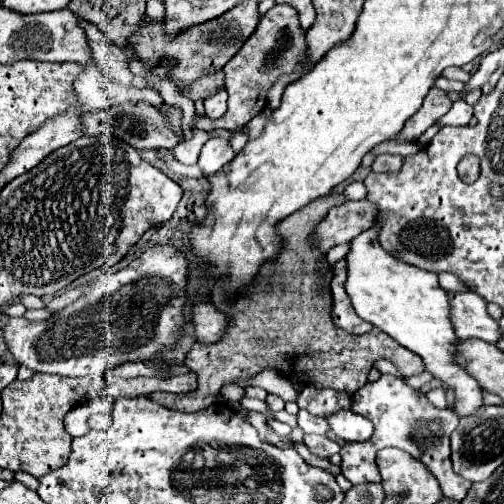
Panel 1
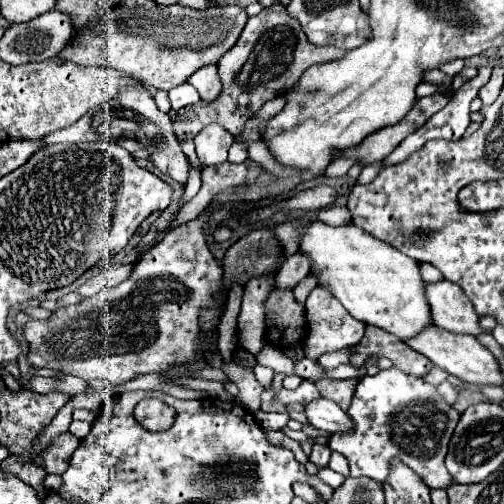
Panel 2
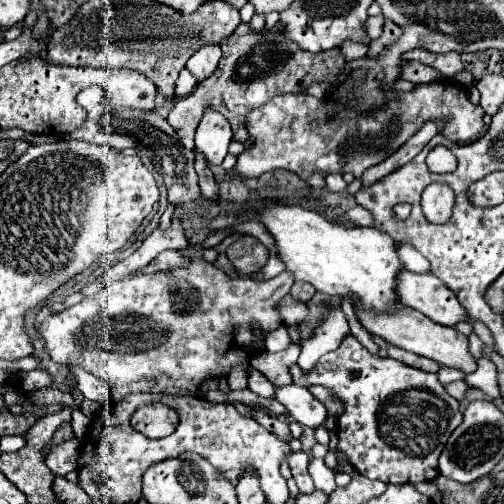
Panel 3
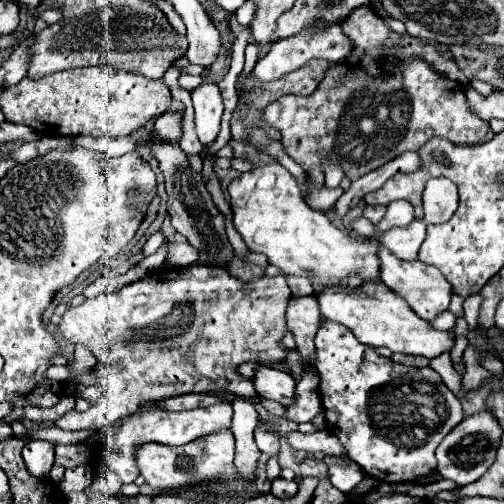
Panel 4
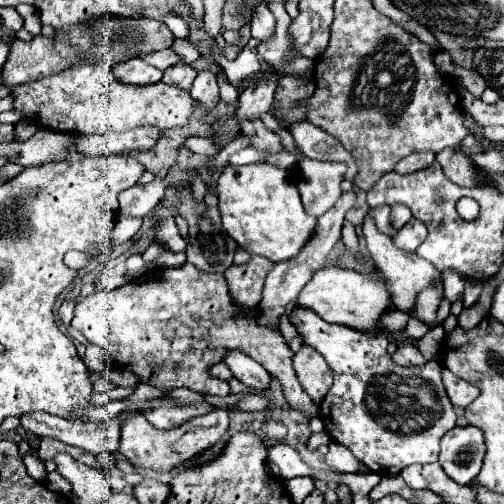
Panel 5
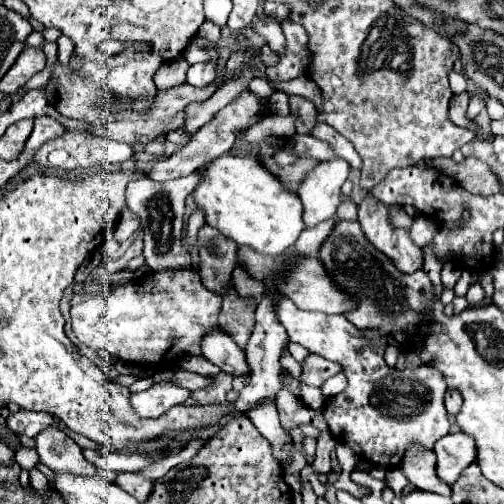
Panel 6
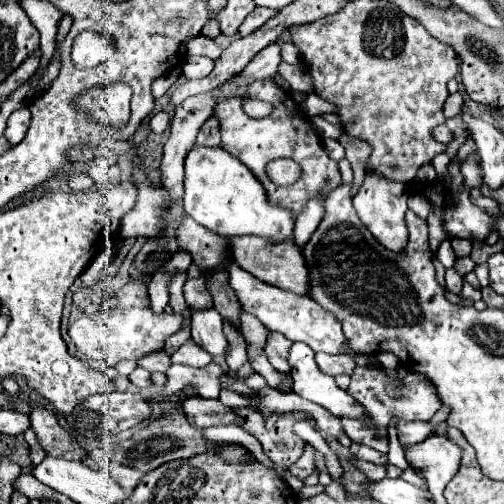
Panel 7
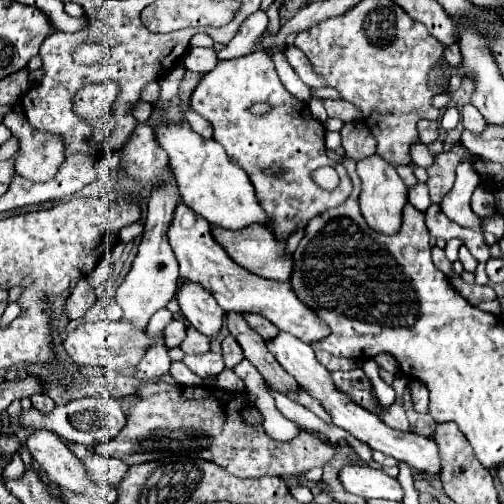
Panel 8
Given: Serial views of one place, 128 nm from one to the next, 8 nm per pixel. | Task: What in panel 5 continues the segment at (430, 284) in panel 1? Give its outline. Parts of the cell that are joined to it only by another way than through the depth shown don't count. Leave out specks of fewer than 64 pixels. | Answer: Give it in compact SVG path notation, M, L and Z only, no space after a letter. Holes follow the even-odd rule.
M270 164L226 166L218 186L218 208L230 238L250 254L264 256L272 262L292 260L316 232L316 216L306 214L296 182L288 170ZM392 204L390 208L392 208L392 212L390 212L390 222L392 222L394 228L402 228L402 226L412 218L410 208L404 206L404 204Z

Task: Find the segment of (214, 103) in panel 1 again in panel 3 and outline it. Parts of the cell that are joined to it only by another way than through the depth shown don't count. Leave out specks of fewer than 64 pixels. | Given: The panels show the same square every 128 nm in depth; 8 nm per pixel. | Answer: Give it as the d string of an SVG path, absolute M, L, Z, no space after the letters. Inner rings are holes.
M206 44L204 48L200 48L186 64L186 68L192 72L192 76L196 78L196 82L204 82L206 76L212 76L212 72L216 70L218 66L218 60L220 60L222 52L218 46L212 46L212 44Z

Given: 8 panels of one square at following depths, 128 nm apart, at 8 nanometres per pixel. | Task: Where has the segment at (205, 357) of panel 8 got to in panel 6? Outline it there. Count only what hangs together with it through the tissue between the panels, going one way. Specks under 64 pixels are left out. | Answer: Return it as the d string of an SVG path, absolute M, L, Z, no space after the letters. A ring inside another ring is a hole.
M158 382L152 388L132 394L130 402L138 416L142 418L160 418L168 408L184 404L190 398L190 390L180 388L172 382Z

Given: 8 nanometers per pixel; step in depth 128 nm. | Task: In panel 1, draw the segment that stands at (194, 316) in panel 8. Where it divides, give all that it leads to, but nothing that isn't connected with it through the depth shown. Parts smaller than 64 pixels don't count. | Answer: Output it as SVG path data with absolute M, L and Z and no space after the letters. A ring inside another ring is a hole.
M340 410L326 420L334 434L346 442L364 442L372 436L372 422L352 410Z

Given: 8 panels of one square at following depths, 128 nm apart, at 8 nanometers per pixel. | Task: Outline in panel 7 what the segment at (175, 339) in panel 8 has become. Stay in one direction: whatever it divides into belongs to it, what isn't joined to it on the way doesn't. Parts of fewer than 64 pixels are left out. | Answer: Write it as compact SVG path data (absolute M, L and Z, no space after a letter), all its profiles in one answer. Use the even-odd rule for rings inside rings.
M140 280L128 282L114 294L114 298L118 300L118 306L114 310L108 304L102 304L100 310L96 310L94 314L90 316L82 314L68 328L70 338L86 358L104 362L106 366L116 366L120 360L138 362L142 356L162 350L166 338L184 328L184 316L176 312L154 314L146 296L148 288L144 282Z

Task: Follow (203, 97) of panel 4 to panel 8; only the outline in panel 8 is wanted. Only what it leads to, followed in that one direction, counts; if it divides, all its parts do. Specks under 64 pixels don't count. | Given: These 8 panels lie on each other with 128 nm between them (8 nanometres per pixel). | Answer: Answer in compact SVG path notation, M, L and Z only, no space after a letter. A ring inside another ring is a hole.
M188 48L188 52L184 54L184 66L198 74L210 72L216 64L218 58L212 48Z

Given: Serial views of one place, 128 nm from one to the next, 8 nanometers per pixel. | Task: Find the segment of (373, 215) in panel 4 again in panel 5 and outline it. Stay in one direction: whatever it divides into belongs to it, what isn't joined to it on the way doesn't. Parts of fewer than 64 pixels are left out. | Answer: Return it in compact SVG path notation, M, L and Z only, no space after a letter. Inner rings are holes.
M378 206L372 210L374 212L374 224L378 230L386 230L386 234L394 234L396 230L390 224L390 208L388 206Z

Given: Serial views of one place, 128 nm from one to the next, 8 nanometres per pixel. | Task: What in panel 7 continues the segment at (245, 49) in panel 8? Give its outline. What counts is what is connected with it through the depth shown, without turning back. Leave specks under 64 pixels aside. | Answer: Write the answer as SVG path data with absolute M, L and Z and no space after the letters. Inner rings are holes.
M254 8L254 12L244 20L244 24L240 26L240 36L246 36L246 34L252 34L254 30L258 30L262 24L266 24L272 16L276 16L276 10L272 8ZM198 36L194 40L188 42L188 56L208 56L212 60L218 60L218 56L222 54L222 50L214 44L214 40L210 38L204 38L204 36Z

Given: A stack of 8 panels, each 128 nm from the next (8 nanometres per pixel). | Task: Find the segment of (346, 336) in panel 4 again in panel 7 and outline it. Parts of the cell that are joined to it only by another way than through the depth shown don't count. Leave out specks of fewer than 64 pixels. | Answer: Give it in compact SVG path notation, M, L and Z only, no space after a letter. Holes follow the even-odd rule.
M228 264L230 274L230 286L236 292L242 308L250 314L254 314L270 332L280 332L292 342L304 342L314 352L326 352L326 354L348 354L348 344L344 340L344 332L340 328L340 322L332 312L320 308L312 298L308 296L296 296L288 290L280 290L272 284L264 284L246 270L242 270L238 264ZM350 352L350 356L356 362L356 372L352 374L352 382L348 386L348 394L364 406L368 412L368 420L340 420L346 436L356 442L364 444L368 448L374 448L382 454L388 452L388 428L390 424L398 424L400 420L408 422L430 422L432 416L438 412L440 396L436 392L436 386L418 372L410 372L410 376L390 378L384 374L382 368L376 366L374 356L360 356L360 352Z

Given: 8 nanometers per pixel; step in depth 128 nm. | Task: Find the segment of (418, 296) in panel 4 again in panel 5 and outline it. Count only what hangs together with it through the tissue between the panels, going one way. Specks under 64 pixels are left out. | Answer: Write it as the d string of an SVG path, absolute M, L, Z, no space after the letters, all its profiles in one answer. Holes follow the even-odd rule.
M372 216L366 218L364 222L364 236L366 236L366 246L368 246L368 252L376 264L376 268L386 276L388 284L390 284L390 294L392 294L392 302L394 306L400 310L400 312L406 312L406 314L412 314L414 312L414 306L416 306L416 298L418 294L432 286L432 284L442 284L442 276L440 272L424 258L420 258L418 254L406 254L404 250L398 250L394 248L394 242L390 236L382 234L376 230L374 222L372 222Z

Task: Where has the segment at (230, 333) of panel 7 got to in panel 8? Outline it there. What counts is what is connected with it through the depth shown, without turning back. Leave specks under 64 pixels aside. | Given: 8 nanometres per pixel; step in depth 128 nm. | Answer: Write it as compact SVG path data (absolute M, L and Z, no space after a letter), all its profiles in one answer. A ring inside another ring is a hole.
M226 336L222 342L222 356L226 362L226 368L234 368L238 362L244 360L244 354L240 352L240 344L236 344L234 336Z

